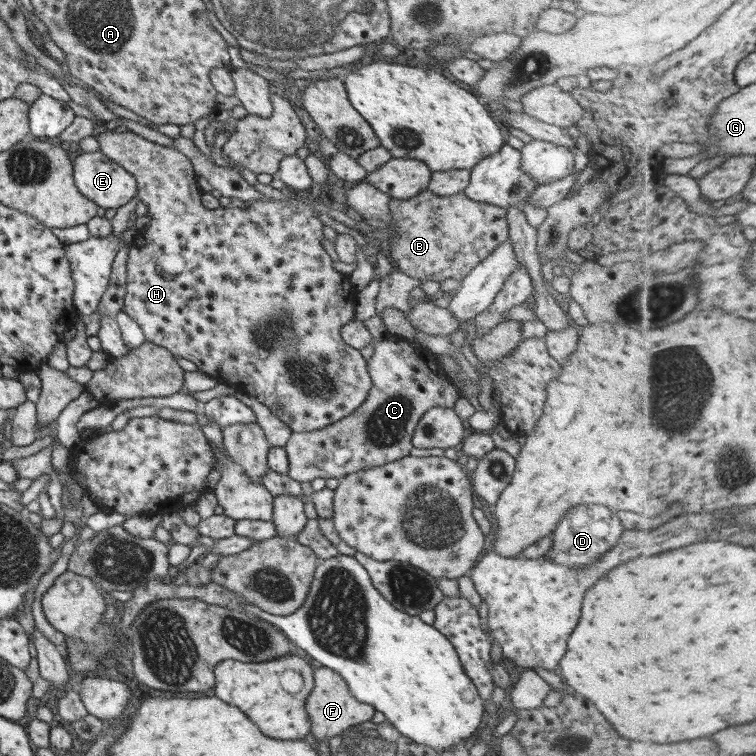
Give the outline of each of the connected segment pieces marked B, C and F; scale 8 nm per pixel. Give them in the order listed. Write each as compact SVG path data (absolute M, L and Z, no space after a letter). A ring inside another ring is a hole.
M427 190L408 199L390 199L388 202L391 219L397 227L397 237L388 238L389 254L398 270L403 274L423 281L439 282L444 278L454 278L458 282L480 263L496 246L508 238L509 226L505 220L506 209L469 200L463 192L437 196Z
M386 335L384 338L374 345L374 352L366 361L366 370L372 388L368 391L367 397L360 407L338 422L331 423L322 429L309 432L292 431L289 435L285 446L282 447L287 459L288 472L286 475L292 480L299 483L310 482L315 478L340 480L353 472L399 460L409 454L415 425L427 410L434 407L454 408L454 404L460 396L434 356L419 346L417 342L405 341L396 335Z
M325 666L313 670L313 696L309 692L307 702L305 702L305 714L311 720L311 736L315 740L330 739L337 736L349 727L355 727L356 724L371 720L373 713L373 707L370 707L369 704L357 702L349 694L345 680L337 672L331 671L330 668Z

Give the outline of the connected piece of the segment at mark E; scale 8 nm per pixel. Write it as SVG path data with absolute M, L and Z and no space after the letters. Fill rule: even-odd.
M101 151L81 153L76 156L72 162L72 177L76 189L99 208L117 209L137 194L133 176L117 163L109 160Z

